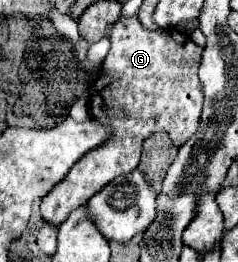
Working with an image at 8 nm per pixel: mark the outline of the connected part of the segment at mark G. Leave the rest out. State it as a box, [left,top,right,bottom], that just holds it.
[40,16,204,224]

